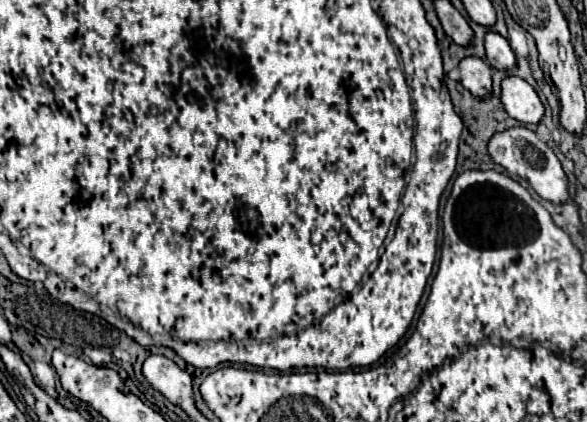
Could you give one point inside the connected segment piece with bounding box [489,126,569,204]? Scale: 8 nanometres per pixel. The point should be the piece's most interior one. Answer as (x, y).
(518, 150)

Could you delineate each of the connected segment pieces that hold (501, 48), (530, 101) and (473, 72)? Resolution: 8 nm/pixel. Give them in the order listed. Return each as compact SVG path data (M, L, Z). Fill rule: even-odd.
M487 30L487 34L485 34L485 52L487 52L489 64L497 70L507 70L507 68L515 66L515 54L513 54L509 42L493 30Z
M519 76L501 80L501 102L505 112L521 124L539 124L543 116L543 104L537 92Z
M465 56L459 62L461 84L477 98L489 98L491 92L491 66L475 56Z

